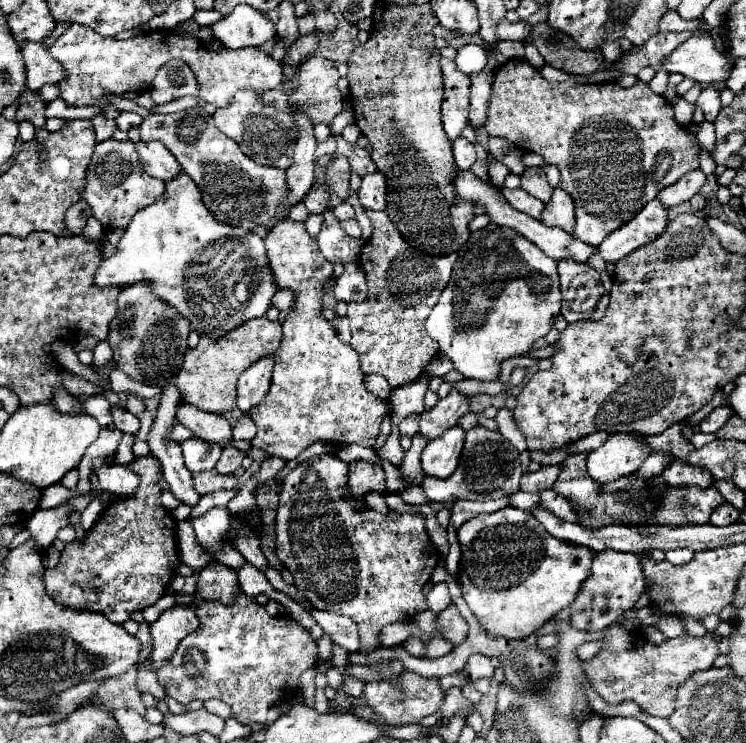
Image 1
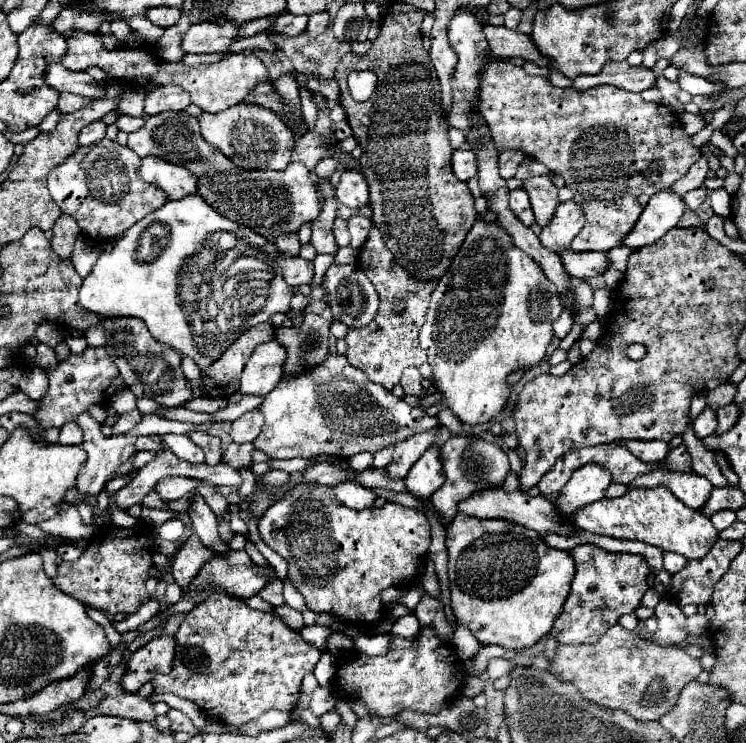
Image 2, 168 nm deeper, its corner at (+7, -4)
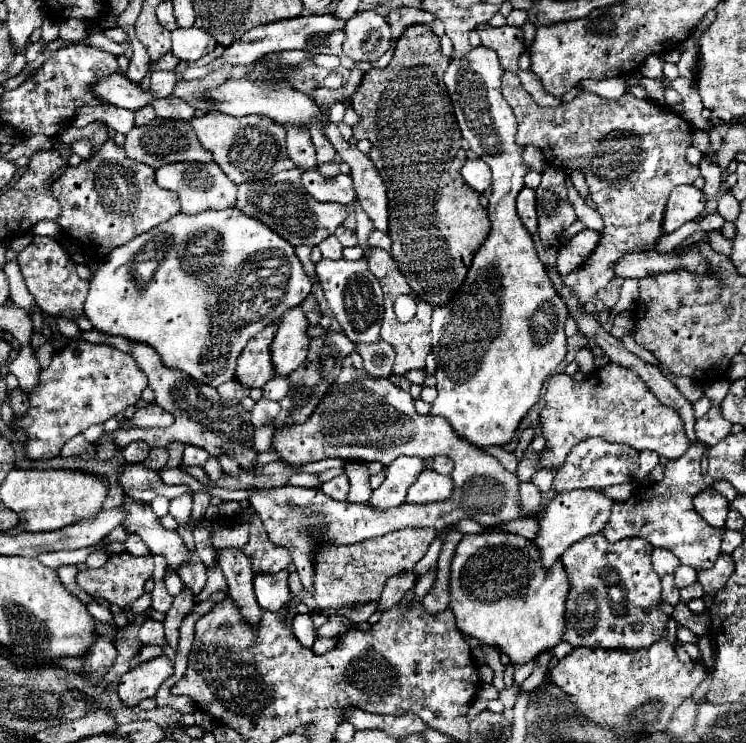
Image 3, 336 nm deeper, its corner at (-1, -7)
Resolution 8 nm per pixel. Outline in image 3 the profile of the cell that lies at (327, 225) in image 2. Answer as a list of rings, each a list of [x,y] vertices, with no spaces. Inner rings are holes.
[[[327,236],[327,240],[323,240],[323,242],[319,244],[319,250],[321,250],[323,258],[337,260],[337,258],[341,258],[343,246],[341,246],[341,242],[337,240],[337,236]]]

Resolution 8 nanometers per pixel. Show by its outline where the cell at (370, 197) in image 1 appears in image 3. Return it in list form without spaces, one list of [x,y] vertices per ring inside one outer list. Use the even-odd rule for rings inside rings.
[[[319,170],[305,172],[301,178],[305,190],[319,202],[353,204],[357,200],[353,180],[349,174],[339,174],[335,178],[325,178]]]

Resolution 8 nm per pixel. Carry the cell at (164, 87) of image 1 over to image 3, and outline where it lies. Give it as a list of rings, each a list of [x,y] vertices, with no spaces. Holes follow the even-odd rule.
[[[167,96],[161,100],[153,100],[151,106],[155,108],[159,118],[177,118],[177,120],[191,120],[195,110],[177,96]]]

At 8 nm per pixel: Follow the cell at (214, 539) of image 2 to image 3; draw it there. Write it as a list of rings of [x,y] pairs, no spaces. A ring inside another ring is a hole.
[[[221,548],[219,566],[227,578],[229,596],[241,608],[243,618],[255,626],[261,618],[261,612],[253,592],[253,568],[249,568],[249,556],[245,556],[239,548]]]

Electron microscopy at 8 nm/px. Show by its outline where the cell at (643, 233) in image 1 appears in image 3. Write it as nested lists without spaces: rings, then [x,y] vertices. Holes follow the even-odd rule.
[[[677,186],[665,206],[663,234],[671,234],[685,222],[697,220],[705,208],[705,196],[695,186]]]

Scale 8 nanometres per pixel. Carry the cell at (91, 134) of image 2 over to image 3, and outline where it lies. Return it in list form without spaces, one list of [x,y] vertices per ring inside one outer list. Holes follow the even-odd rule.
[[[85,138],[85,140],[77,140],[77,142],[71,144],[71,152],[73,152],[75,156],[79,156],[81,160],[85,160],[85,158],[89,158],[91,152],[93,152],[93,142],[91,142],[89,138]]]

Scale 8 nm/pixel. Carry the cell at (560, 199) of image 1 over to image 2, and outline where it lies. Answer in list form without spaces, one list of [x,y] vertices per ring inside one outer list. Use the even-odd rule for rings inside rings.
[[[567,201],[557,207],[553,221],[545,229],[541,229],[539,239],[549,251],[559,253],[563,249],[569,249],[573,237],[583,229],[583,225],[585,225],[583,209],[575,201]]]

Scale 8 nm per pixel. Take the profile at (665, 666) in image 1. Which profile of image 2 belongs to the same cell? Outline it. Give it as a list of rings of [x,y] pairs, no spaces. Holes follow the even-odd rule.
[[[621,625],[607,629],[607,633],[595,645],[559,645],[549,669],[549,673],[553,673],[557,679],[575,685],[583,699],[603,707],[621,709],[641,721],[657,721],[661,715],[665,715],[675,705],[681,689],[689,681],[693,681],[701,671],[703,667],[699,659],[687,655],[681,647],[659,647],[633,631],[623,629]]]

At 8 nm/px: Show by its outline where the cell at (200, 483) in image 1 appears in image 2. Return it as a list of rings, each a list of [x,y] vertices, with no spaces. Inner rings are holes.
[[[163,477],[161,481],[157,481],[155,491],[159,493],[161,501],[169,503],[175,501],[179,497],[183,497],[185,493],[195,493],[201,481],[193,481],[187,477]]]

